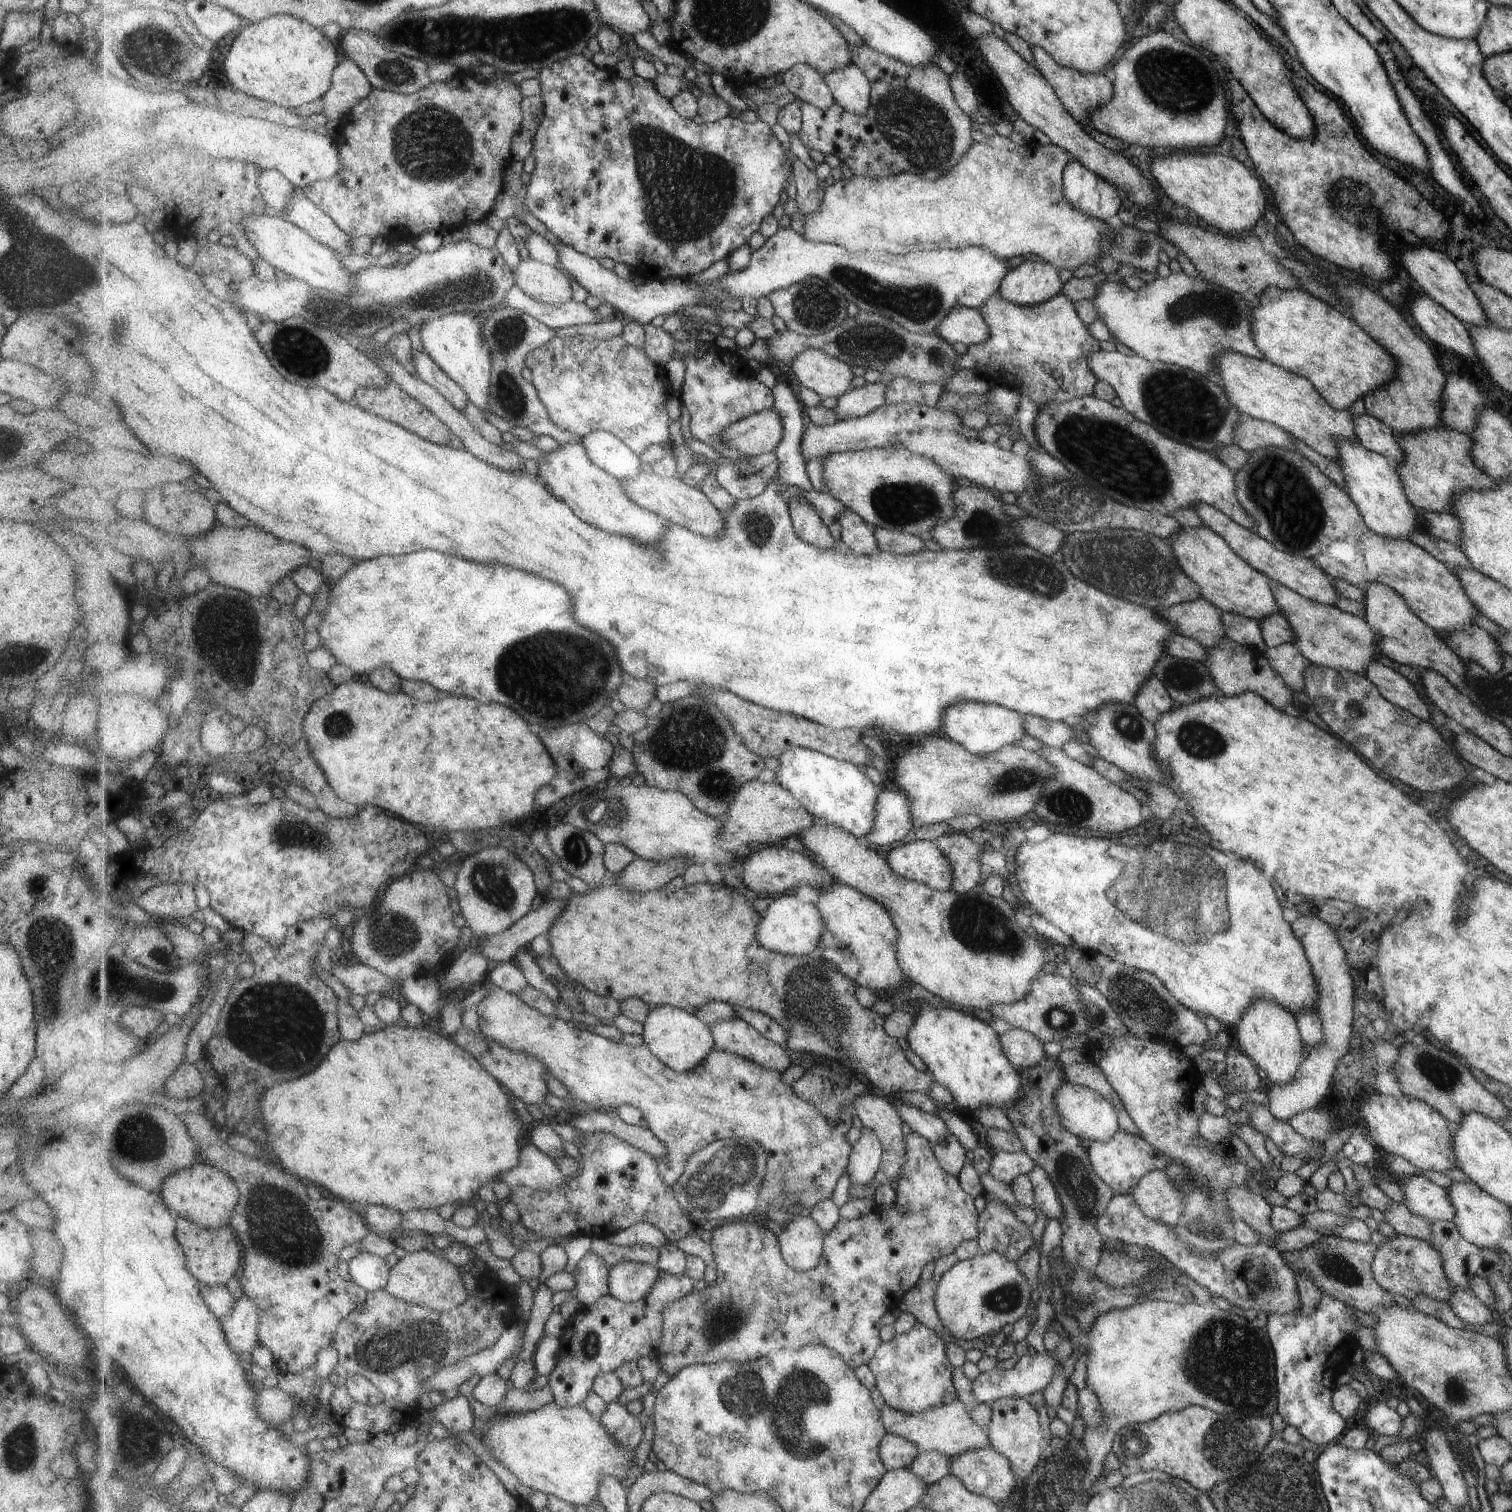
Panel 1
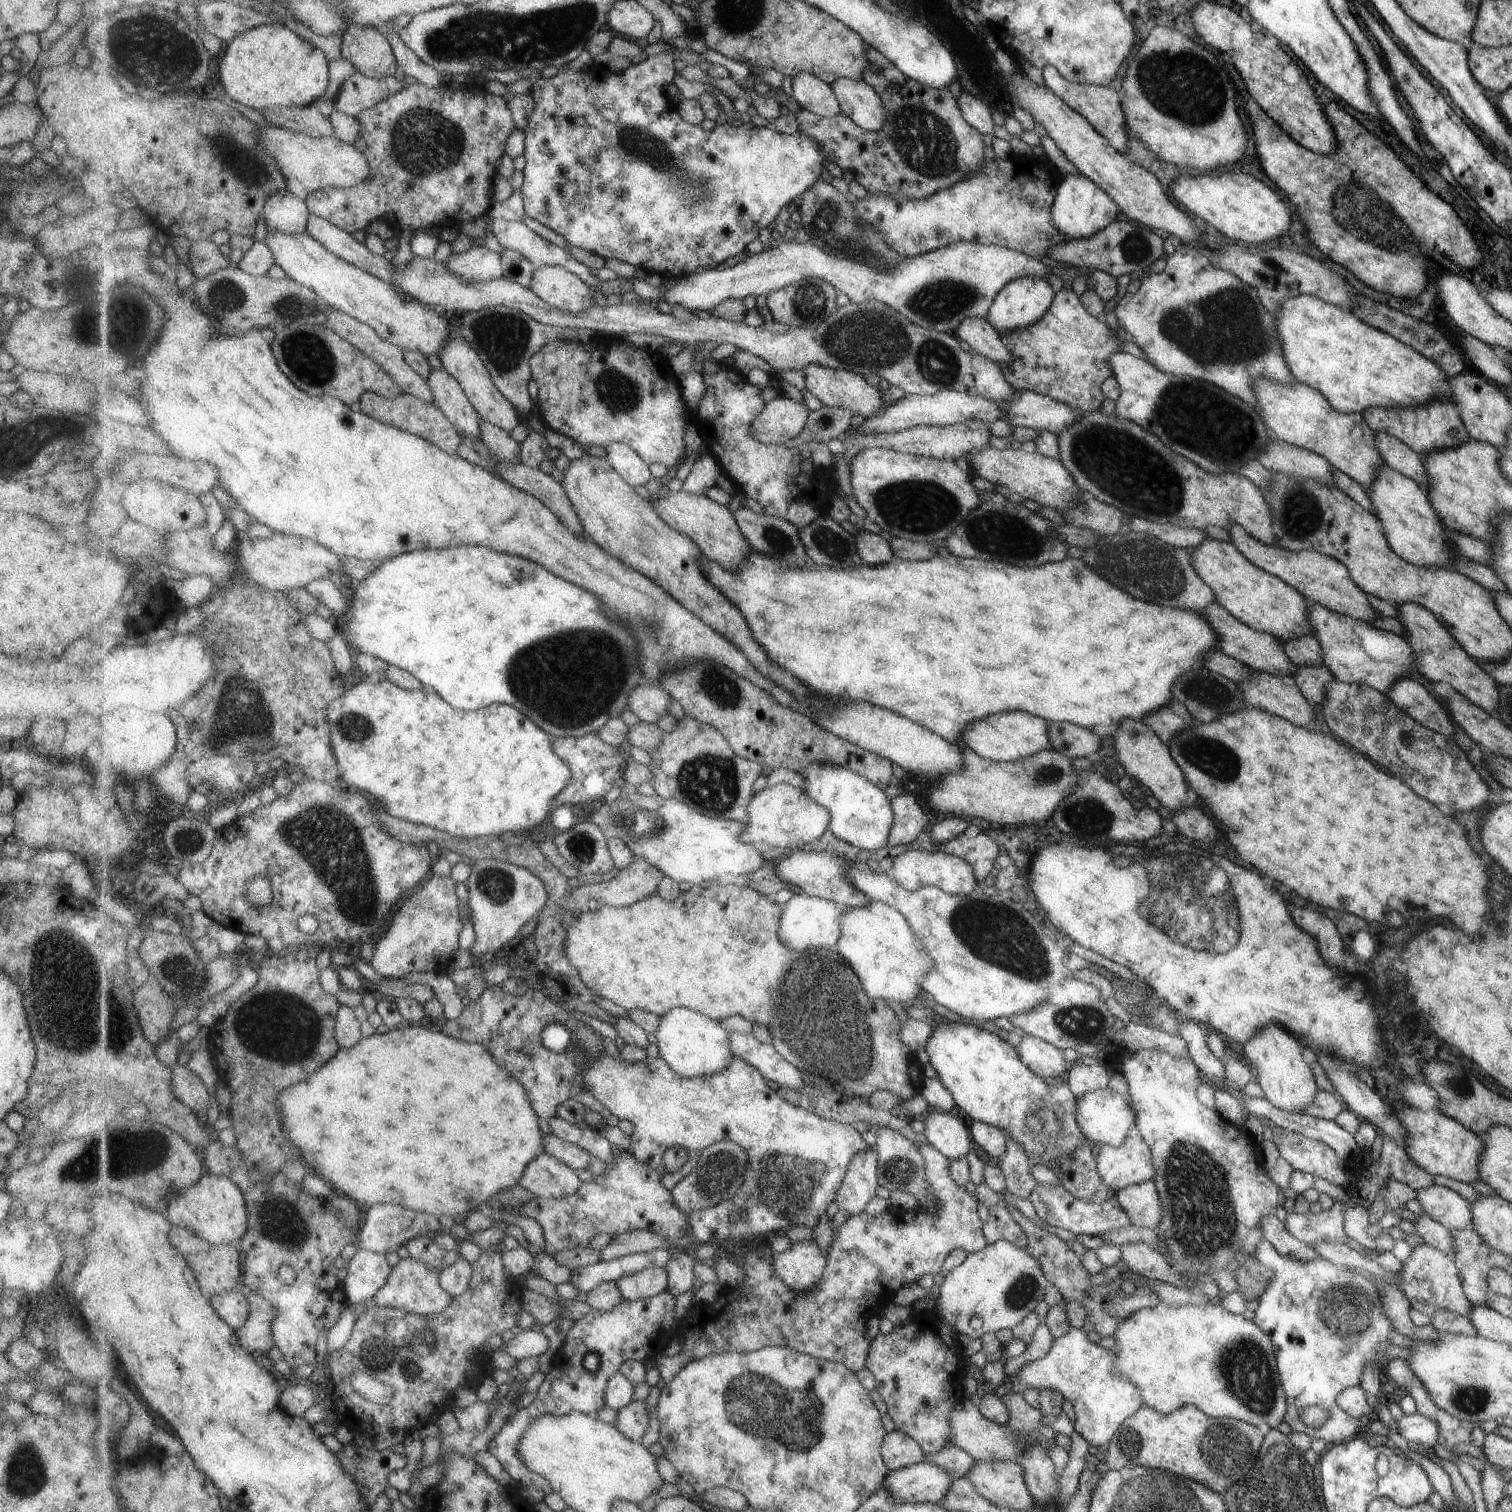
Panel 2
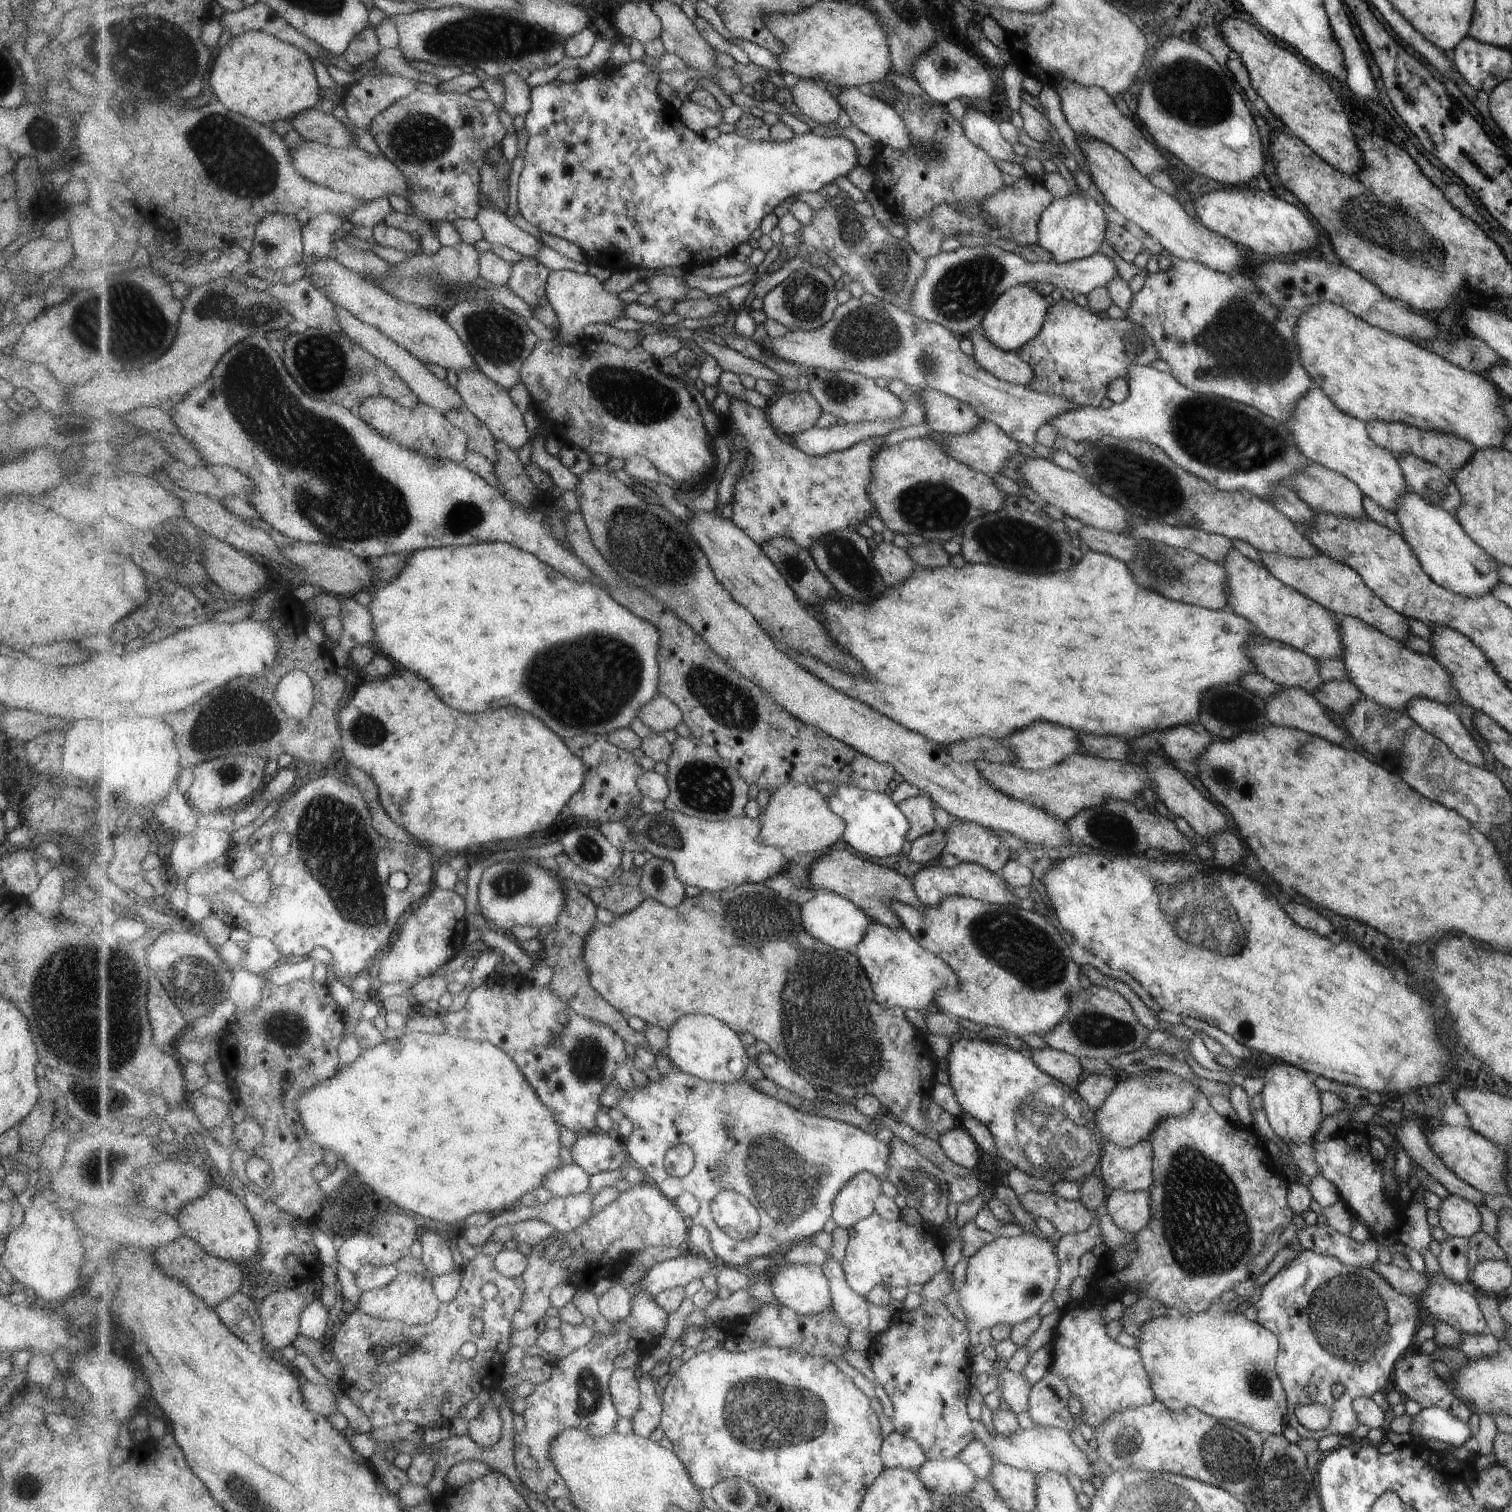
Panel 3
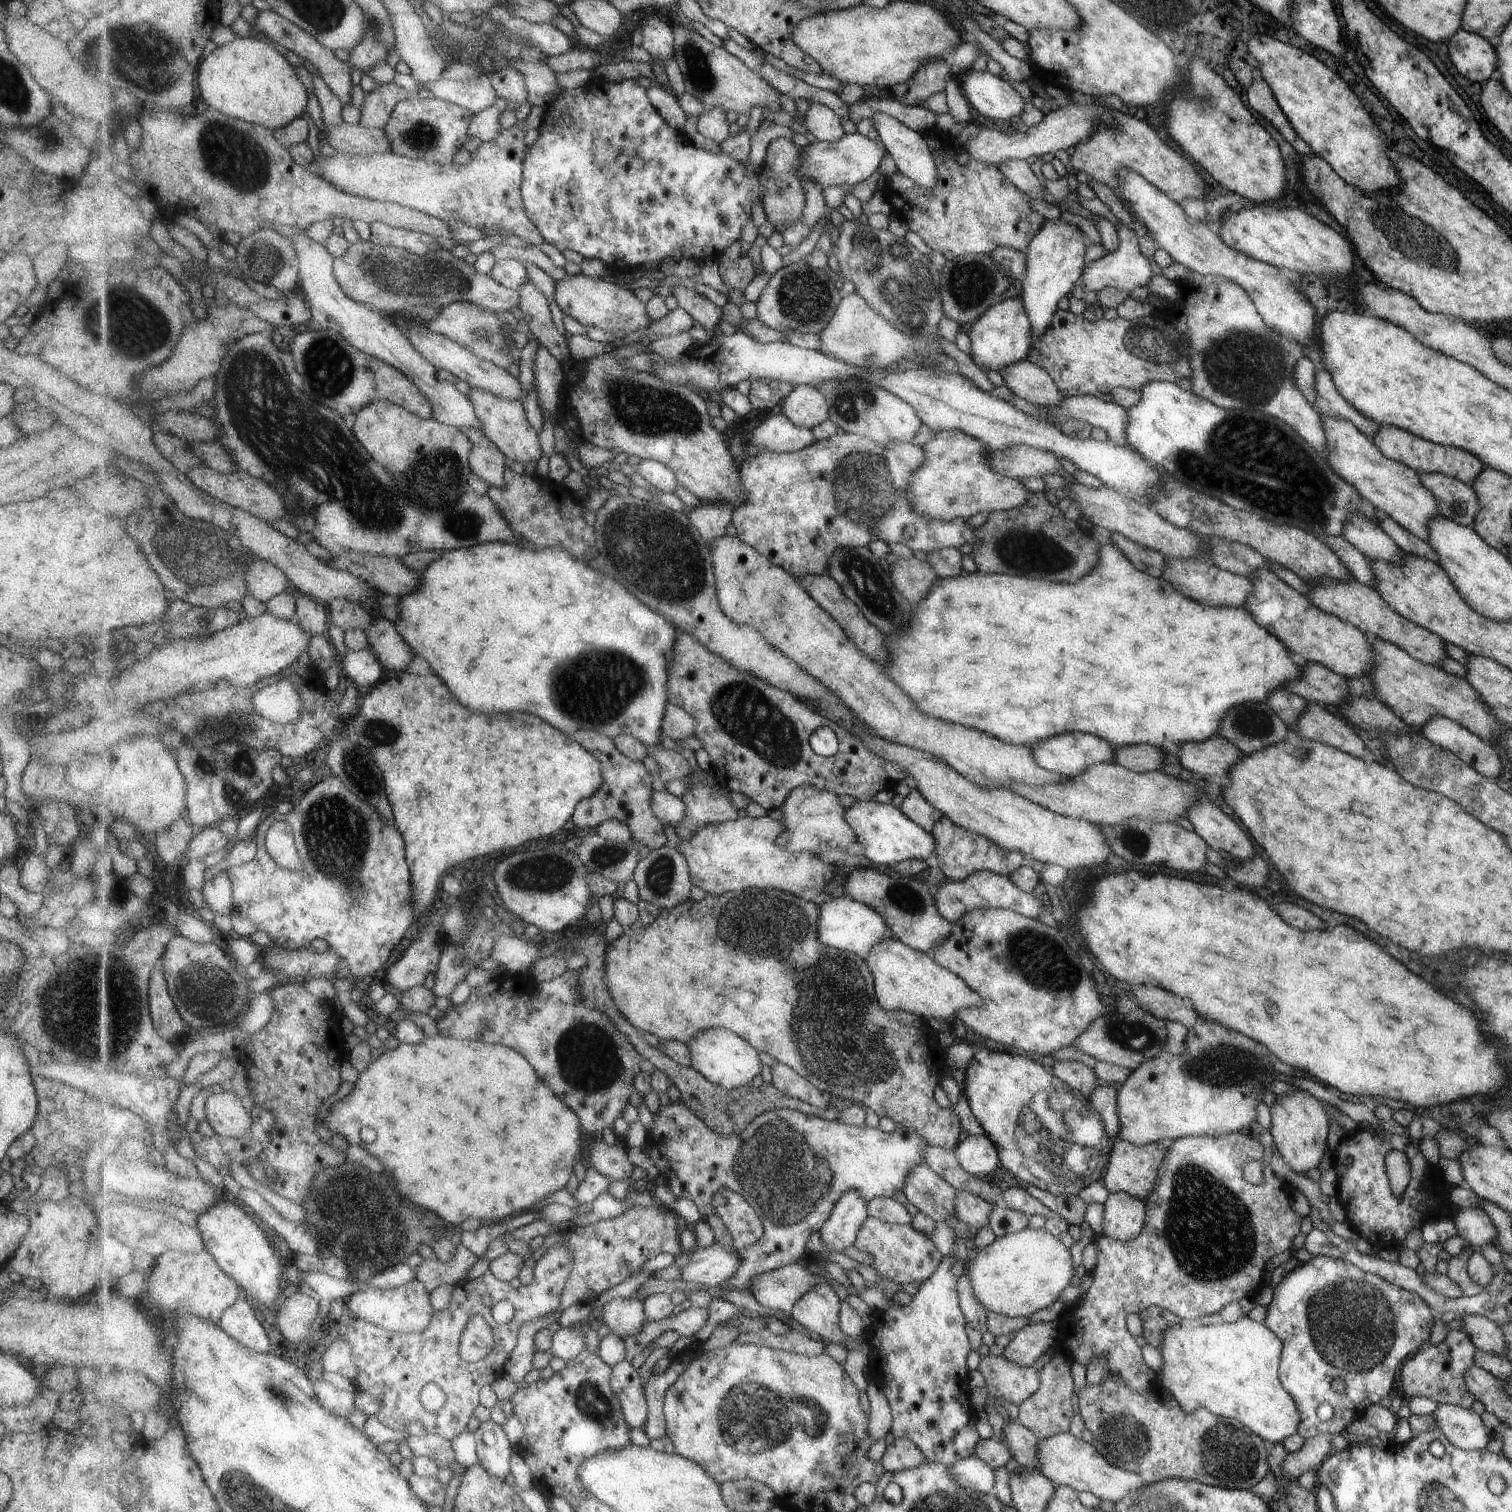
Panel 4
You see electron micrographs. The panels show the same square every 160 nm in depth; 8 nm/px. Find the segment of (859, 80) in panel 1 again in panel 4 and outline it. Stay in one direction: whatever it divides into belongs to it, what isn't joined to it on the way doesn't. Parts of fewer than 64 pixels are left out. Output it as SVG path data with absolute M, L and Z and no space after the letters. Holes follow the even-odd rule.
M879 112L875 114L875 126L896 167L904 176L923 188L935 188L937 166L922 135L909 130L897 118Z

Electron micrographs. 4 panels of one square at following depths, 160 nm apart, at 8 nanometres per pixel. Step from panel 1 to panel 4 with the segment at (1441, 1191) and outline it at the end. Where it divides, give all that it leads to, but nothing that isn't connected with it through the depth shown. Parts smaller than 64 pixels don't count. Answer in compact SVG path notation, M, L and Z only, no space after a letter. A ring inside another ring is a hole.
M1463 1208L1452 1217L1457 1235L1469 1242L1471 1247L1479 1248L1483 1244L1494 1244L1498 1229L1487 1212L1480 1208Z

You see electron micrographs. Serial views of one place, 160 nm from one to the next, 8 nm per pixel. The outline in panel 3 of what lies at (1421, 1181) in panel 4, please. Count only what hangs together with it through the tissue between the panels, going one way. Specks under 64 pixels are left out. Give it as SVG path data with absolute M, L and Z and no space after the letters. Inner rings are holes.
M1349 1127L1323 1142L1313 1140L1311 1146L1315 1153L1313 1160L1320 1171L1319 1175L1335 1186L1340 1200L1344 1202L1353 1218L1365 1224L1373 1236L1378 1236L1383 1230L1391 1228L1395 1216L1389 1198L1383 1194L1383 1178L1381 1178L1383 1162L1375 1161L1371 1157L1370 1150L1373 1145L1365 1131L1357 1131Z

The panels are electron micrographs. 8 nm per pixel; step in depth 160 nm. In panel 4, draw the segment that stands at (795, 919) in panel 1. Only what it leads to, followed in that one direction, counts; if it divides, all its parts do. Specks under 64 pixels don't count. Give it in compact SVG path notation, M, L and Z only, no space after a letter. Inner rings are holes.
M846 895L831 898L823 903L819 920L820 940L831 948L853 952L863 959L868 959L875 944L885 940L891 933L885 918L867 904L862 904Z

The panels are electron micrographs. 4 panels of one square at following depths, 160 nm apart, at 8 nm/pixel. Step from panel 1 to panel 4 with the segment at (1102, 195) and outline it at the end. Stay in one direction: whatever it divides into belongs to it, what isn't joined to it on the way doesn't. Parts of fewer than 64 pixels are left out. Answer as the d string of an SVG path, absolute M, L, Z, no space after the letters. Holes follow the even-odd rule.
M1046 220L1038 234L1029 242L1025 252L1025 275L1016 283L1017 300L1023 305L1030 322L1030 346L1035 346L1055 314L1059 298L1063 298L1075 280L1081 276L1083 268L1083 234L1079 228L1063 220Z

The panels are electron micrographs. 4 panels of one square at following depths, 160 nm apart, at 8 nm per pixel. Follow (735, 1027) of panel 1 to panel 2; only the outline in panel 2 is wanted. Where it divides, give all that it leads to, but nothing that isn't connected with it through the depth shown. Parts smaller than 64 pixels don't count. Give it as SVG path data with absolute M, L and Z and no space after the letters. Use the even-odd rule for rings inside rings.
M732 1032L731 1050L736 1057L755 1066L765 1080L795 1090L807 1086L803 1082L802 1071L781 1056L772 1042L763 1044L751 1033Z

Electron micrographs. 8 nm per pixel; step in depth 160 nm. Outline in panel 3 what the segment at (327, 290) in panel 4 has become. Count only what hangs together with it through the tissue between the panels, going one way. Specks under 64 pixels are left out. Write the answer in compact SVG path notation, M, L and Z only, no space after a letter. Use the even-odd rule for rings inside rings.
M334 305L335 310L337 310L337 316L339 316L339 324L341 324L341 328L343 328L343 334L349 336L351 340L357 342L359 346L362 346L363 349L373 354L373 356L381 360L381 362L386 362L391 370L394 370L395 373L398 373L399 376L406 381L406 384L410 386L411 390L417 394L421 403L427 404L427 406L433 406L435 410L438 410L438 412L443 413L445 416L447 416L447 412L453 412L453 410L457 410L457 408L466 407L465 400L461 397L459 390L448 384L447 381L439 380L439 378L431 372L427 363L422 362L419 358L415 358L409 350L403 348L401 344L397 344L395 340L391 340L391 338L389 338L387 334L383 334L379 328L361 322L361 320L355 318L349 310L345 310L343 306Z

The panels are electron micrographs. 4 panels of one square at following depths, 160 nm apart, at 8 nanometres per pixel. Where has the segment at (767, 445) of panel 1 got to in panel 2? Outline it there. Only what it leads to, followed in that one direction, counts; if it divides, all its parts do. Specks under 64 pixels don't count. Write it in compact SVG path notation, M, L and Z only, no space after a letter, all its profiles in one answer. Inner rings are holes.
M779 396L753 422L753 434L765 444L787 444L797 438L807 426L811 411L787 396Z

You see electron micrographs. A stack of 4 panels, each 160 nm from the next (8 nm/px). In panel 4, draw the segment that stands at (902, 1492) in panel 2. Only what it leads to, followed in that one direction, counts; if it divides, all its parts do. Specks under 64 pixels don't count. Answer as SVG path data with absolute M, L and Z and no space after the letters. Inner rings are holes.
M969 1456L951 1467L951 1480L959 1486L981 1493L990 1493L994 1486L994 1471L983 1460Z

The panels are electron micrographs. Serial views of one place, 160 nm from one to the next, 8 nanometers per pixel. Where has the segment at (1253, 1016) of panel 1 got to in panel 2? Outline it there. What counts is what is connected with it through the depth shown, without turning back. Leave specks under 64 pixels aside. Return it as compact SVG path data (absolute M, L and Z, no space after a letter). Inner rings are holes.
M1265 1024L1237 1048L1240 1058L1255 1066L1257 1083L1263 1090L1265 1100L1283 1112L1302 1114L1303 1108L1313 1100L1318 1089L1309 1070L1308 1058L1301 1058L1301 1044L1283 1028Z

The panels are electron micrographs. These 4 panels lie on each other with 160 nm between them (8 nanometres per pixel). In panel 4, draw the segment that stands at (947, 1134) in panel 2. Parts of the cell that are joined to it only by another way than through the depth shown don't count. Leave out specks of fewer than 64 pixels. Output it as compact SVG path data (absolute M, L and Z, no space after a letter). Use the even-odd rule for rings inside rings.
M962 1135L952 1154L957 1158L961 1169L975 1177L995 1170L999 1162L997 1150L986 1136Z

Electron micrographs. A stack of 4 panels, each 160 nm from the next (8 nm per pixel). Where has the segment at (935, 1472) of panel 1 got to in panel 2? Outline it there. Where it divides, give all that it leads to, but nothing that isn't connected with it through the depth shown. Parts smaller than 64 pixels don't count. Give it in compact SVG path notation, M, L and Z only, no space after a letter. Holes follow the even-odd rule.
M945 1444L939 1452L935 1454L925 1454L922 1462L931 1462L939 1468L943 1468L951 1478L965 1477L965 1474L969 1472L969 1468L975 1464L973 1456L967 1454L965 1450Z

